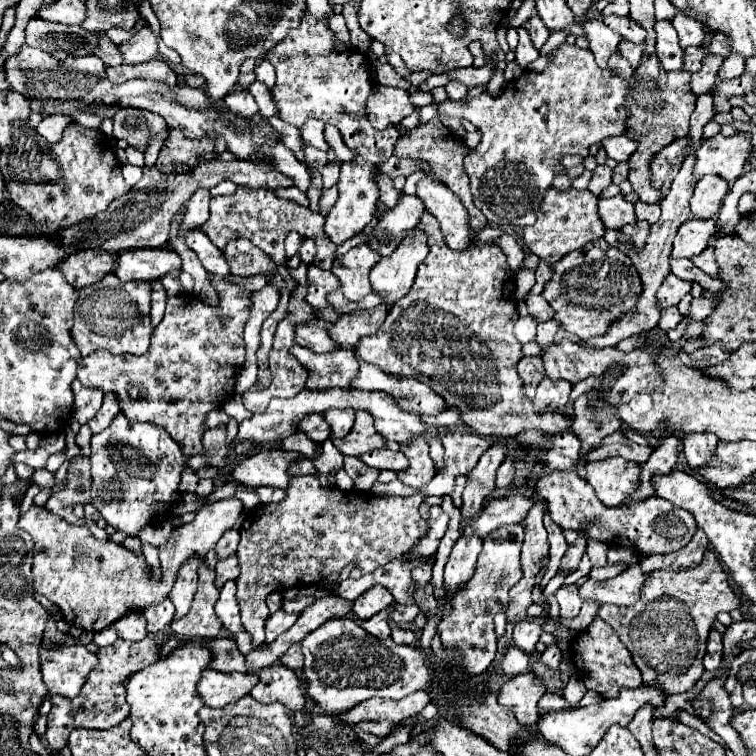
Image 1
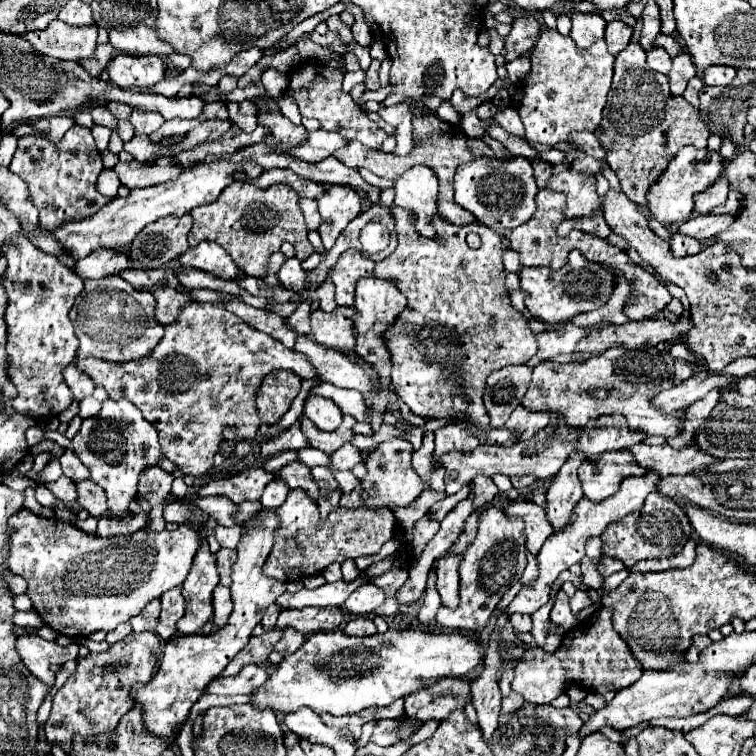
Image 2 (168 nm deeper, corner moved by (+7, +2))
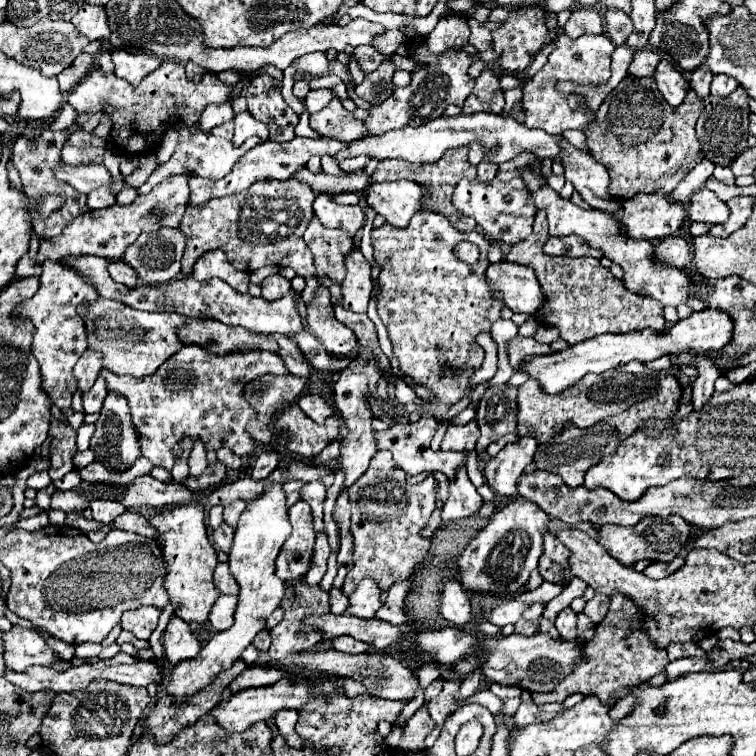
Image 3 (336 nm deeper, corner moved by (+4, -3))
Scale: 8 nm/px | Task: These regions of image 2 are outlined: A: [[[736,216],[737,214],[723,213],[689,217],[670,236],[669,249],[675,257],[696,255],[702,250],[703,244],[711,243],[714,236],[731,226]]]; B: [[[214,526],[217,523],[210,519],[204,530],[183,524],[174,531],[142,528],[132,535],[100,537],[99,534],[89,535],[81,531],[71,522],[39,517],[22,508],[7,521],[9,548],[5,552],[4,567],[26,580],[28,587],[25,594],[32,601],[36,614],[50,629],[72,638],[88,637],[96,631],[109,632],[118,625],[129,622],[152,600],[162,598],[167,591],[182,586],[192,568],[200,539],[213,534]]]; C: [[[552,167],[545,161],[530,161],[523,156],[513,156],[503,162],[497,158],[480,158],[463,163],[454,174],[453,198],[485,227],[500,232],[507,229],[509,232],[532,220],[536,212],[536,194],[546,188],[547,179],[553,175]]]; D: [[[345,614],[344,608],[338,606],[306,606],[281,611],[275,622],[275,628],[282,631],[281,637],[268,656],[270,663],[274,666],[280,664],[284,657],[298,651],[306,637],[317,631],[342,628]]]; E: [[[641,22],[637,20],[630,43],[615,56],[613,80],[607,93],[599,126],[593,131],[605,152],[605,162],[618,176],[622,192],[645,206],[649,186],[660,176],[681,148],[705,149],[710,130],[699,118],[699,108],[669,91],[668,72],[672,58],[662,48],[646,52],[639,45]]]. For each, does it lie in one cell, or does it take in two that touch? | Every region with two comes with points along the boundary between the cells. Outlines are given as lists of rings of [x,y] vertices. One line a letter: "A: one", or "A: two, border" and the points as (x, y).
A: two, border (677, 232), (688, 234), (703, 243)
B: one
C: two, border (531, 161), (533, 177), (538, 190)
D: two, border (281, 630), (285, 626), (292, 626), (305, 637)
E: two, border (646, 52), (645, 60), (648, 67), (666, 75)

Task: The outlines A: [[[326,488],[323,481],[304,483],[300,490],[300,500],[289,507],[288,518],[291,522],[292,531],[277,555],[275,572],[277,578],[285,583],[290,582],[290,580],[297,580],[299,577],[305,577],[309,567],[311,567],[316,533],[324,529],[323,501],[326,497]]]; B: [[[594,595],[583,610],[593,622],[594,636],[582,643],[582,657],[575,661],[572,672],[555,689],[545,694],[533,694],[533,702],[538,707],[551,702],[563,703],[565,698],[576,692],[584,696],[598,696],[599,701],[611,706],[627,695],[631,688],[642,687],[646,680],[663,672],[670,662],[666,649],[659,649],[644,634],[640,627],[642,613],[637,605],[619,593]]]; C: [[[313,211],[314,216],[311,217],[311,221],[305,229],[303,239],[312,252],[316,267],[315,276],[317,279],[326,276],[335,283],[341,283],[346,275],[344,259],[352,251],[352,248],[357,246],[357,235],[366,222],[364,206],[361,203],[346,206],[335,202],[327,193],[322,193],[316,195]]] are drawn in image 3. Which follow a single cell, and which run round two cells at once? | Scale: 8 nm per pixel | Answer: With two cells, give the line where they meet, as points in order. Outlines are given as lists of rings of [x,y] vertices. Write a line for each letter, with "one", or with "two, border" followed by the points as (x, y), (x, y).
A: two, border (300, 499), (304, 499), (308, 503), (313, 529), (316, 532)
B: two, border (610, 596), (606, 613), (594, 625)
C: two, border (315, 214), (315, 217), (324, 226), (341, 229), (356, 235)

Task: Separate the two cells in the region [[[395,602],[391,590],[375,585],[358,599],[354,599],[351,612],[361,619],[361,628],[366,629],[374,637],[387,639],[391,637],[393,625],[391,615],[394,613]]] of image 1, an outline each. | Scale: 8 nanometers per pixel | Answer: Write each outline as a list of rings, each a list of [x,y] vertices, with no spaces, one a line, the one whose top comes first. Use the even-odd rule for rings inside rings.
[[[375,585],[358,599],[354,599],[351,612],[361,621],[371,619],[376,613],[395,605],[391,590]]]
[[[395,605],[390,606],[388,609],[383,609],[376,613],[371,619],[363,621],[361,628],[366,629],[374,637],[379,639],[387,639],[391,637],[391,626],[393,625],[391,615],[394,613]]]

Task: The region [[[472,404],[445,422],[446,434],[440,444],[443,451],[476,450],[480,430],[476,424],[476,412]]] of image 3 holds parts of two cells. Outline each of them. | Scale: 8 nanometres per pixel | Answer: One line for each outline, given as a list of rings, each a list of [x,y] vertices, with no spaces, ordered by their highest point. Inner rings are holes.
[[[470,404],[467,408],[459,412],[459,414],[452,417],[449,421],[445,422],[446,428],[448,428],[451,424],[456,425],[465,425],[468,424],[471,420],[476,419],[477,408],[475,408],[472,404]]]
[[[476,419],[465,425],[451,424],[446,428],[445,437],[440,444],[443,451],[472,451],[476,450],[479,441],[480,430]]]

